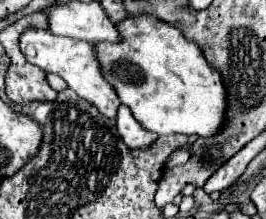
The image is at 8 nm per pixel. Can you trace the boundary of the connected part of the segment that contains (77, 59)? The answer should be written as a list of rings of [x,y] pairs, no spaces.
[[[26,28],[20,36],[20,50],[30,64],[40,66],[44,72],[54,72],[60,78],[64,78],[64,82],[68,84],[70,90],[74,90],[86,102],[94,104],[106,118],[116,116],[120,100],[118,100],[114,88],[110,84],[106,84],[106,80],[102,78],[98,60],[94,56],[94,48],[88,42],[68,38],[68,36],[56,36],[42,28]]]

